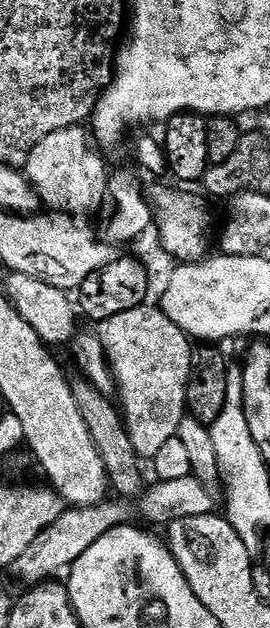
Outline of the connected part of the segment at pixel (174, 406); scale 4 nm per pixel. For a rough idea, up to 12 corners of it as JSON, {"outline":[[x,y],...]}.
{"outline":[[143,305],[97,328],[127,436],[153,460],[187,418],[192,340]]}

